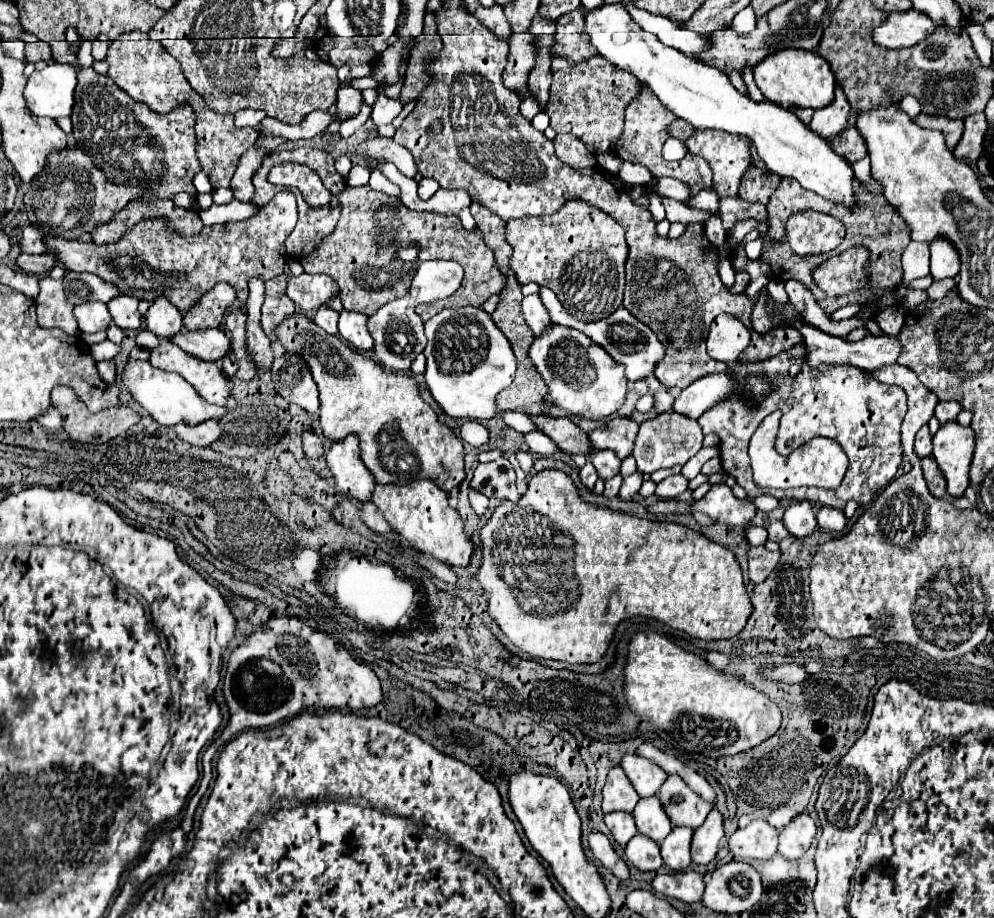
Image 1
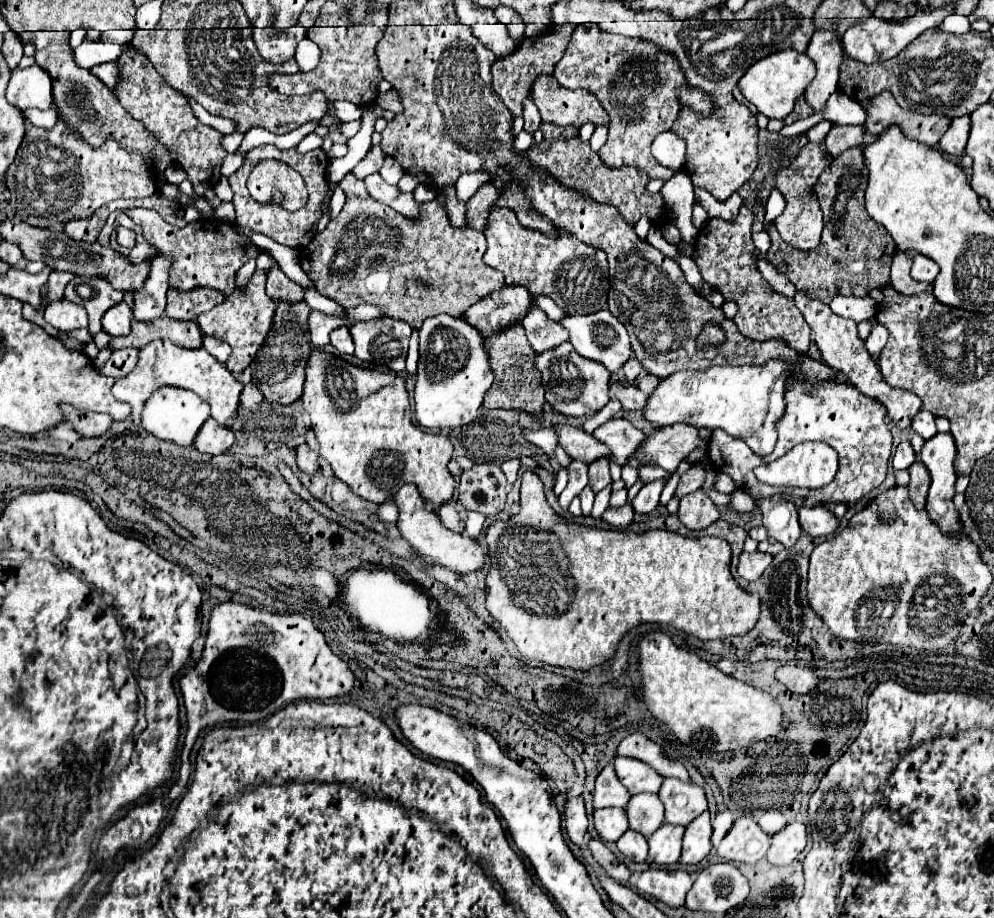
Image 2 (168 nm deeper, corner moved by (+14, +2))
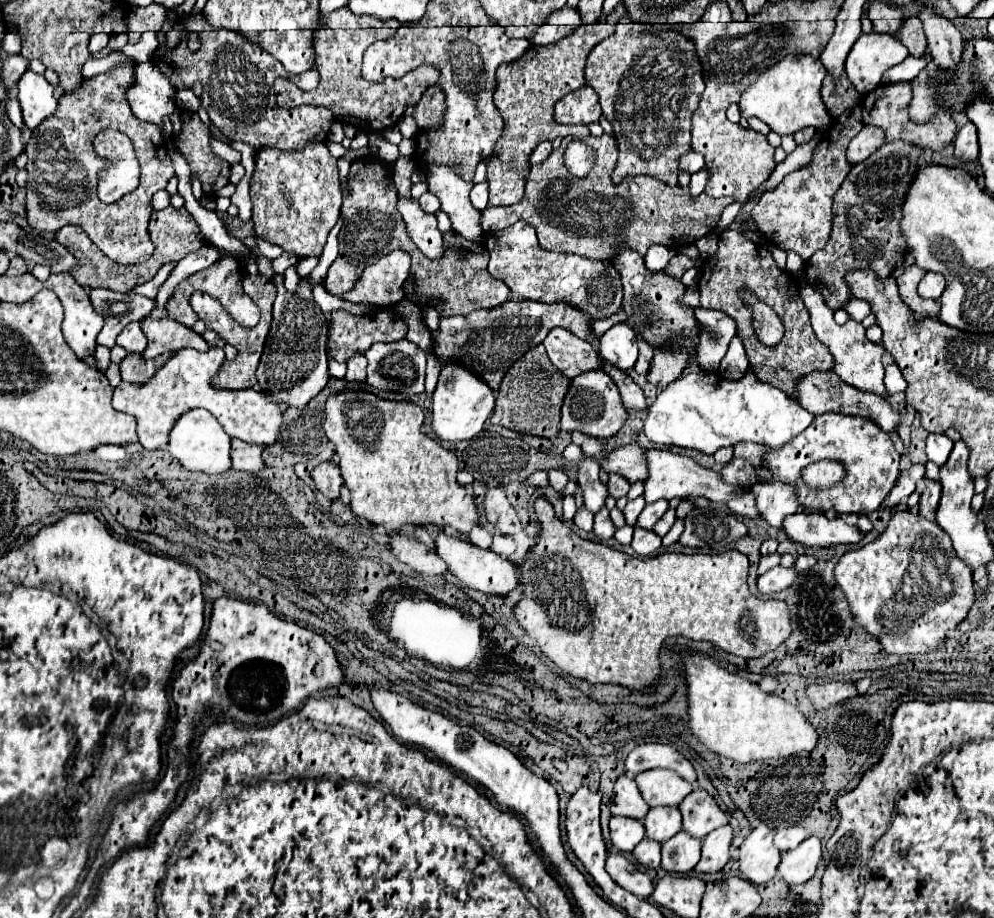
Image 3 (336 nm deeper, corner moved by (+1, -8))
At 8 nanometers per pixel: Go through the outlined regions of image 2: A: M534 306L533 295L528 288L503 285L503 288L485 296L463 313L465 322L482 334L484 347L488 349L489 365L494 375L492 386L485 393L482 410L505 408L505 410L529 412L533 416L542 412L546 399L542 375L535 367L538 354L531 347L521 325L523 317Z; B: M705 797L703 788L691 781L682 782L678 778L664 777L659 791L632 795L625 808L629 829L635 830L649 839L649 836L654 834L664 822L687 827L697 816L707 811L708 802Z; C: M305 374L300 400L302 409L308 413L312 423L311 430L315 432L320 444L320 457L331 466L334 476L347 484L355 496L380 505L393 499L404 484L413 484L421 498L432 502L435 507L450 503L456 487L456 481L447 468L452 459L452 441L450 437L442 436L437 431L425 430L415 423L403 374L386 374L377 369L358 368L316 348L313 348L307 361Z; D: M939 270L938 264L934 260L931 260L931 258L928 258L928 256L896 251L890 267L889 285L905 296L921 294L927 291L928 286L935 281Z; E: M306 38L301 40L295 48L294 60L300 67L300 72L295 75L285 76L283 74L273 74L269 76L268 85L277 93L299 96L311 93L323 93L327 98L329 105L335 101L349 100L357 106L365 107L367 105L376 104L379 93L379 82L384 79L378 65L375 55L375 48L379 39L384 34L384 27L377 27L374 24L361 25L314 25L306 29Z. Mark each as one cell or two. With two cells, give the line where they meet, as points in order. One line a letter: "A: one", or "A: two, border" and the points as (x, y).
A: two, border (520, 323), (513, 324), (499, 332), (494, 332), (489, 337), (489, 349)
B: two, border (657, 792), (658, 798), (663, 805), (664, 821)
C: one
D: two, border (913, 254), (909, 274), (918, 281), (924, 281), (928, 285)
E: two, border (306, 38), (312, 40), (320, 49), (319, 60), (313, 69), (300, 71)

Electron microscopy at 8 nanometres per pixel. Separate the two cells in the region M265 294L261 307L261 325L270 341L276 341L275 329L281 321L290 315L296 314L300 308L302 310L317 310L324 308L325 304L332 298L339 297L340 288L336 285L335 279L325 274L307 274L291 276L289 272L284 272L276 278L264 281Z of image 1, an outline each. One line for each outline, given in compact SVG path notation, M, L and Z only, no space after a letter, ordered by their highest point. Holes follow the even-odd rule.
M284 272L276 278L264 281L265 294L261 307L261 325L270 341L276 341L275 329L281 321L290 315L296 314L299 309L293 301L287 297L287 285L291 275Z
M325 274L291 276L287 285L287 297L302 310L324 308L332 298L339 297L340 288L335 279Z

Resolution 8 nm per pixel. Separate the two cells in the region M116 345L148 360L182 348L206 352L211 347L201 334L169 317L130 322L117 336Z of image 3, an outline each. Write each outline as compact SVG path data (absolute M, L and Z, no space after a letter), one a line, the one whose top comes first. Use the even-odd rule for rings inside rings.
M169 317L159 320L143 319L141 328L147 339L147 349L142 351L142 358L148 360L156 359L165 352L173 353L182 348L195 348L195 350L206 352L211 347L201 334Z
M132 321L117 336L117 346L122 346L126 352L142 355L147 349L147 339L141 328L141 321Z

